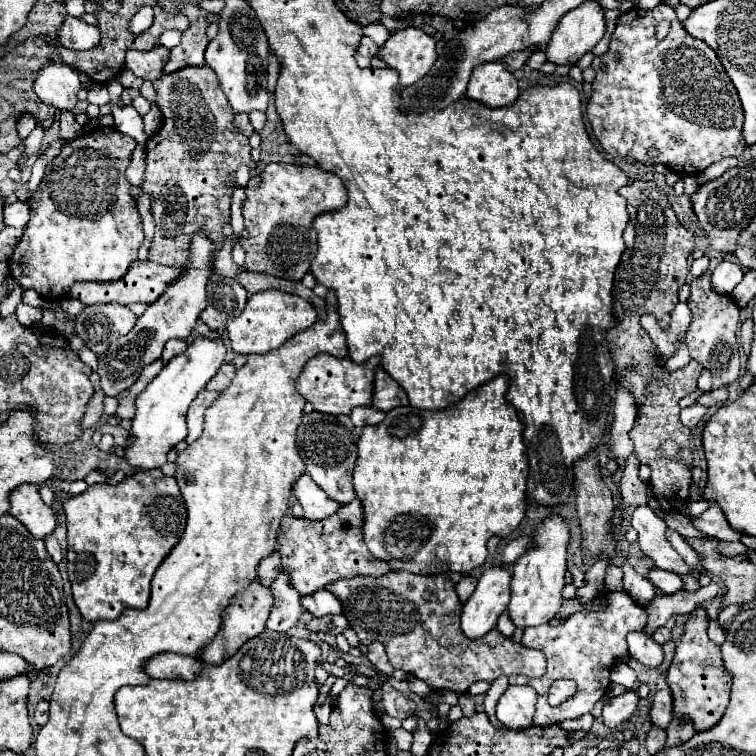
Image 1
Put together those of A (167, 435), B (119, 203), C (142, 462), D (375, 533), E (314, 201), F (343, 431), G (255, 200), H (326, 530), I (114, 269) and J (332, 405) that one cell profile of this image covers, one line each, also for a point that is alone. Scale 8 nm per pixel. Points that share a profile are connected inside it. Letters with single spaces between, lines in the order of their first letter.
A C
B I
D
E G
F
H
J

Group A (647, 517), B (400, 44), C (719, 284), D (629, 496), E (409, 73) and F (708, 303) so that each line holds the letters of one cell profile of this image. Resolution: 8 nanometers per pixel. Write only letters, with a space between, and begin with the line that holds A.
A
B E
C
D
F

